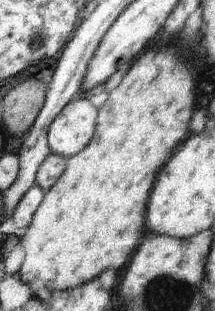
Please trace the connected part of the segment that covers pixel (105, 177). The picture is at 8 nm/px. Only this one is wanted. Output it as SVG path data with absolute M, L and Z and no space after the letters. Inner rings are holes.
M170 45L148 49L127 73L129 75L108 94L109 99L99 108L99 127L94 139L81 153L68 158L65 173L47 191L28 232L21 239L25 257L19 276L24 282L39 279L52 292L83 285L99 278L107 269L121 269L140 246L141 231L145 233L145 229L149 229L147 212L153 185L177 145L188 138L189 123L197 103L197 77L193 61L187 59L181 48Z

